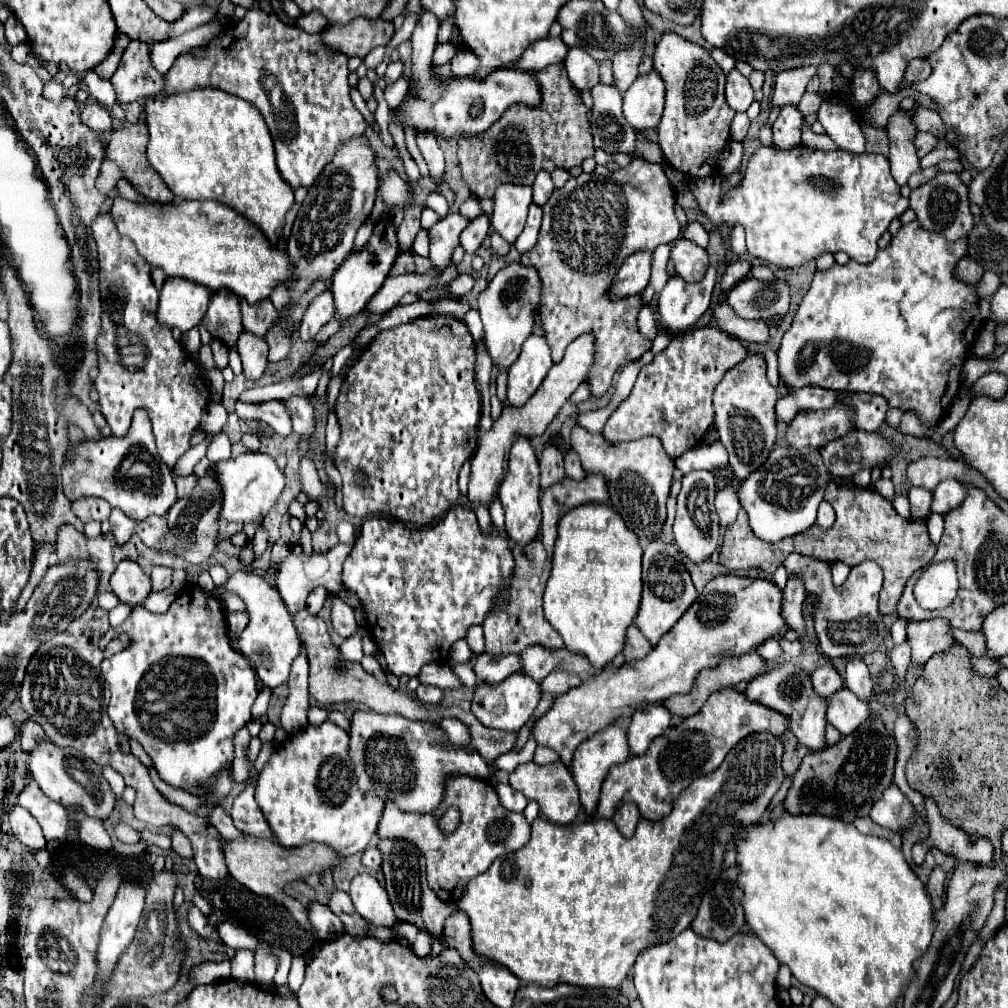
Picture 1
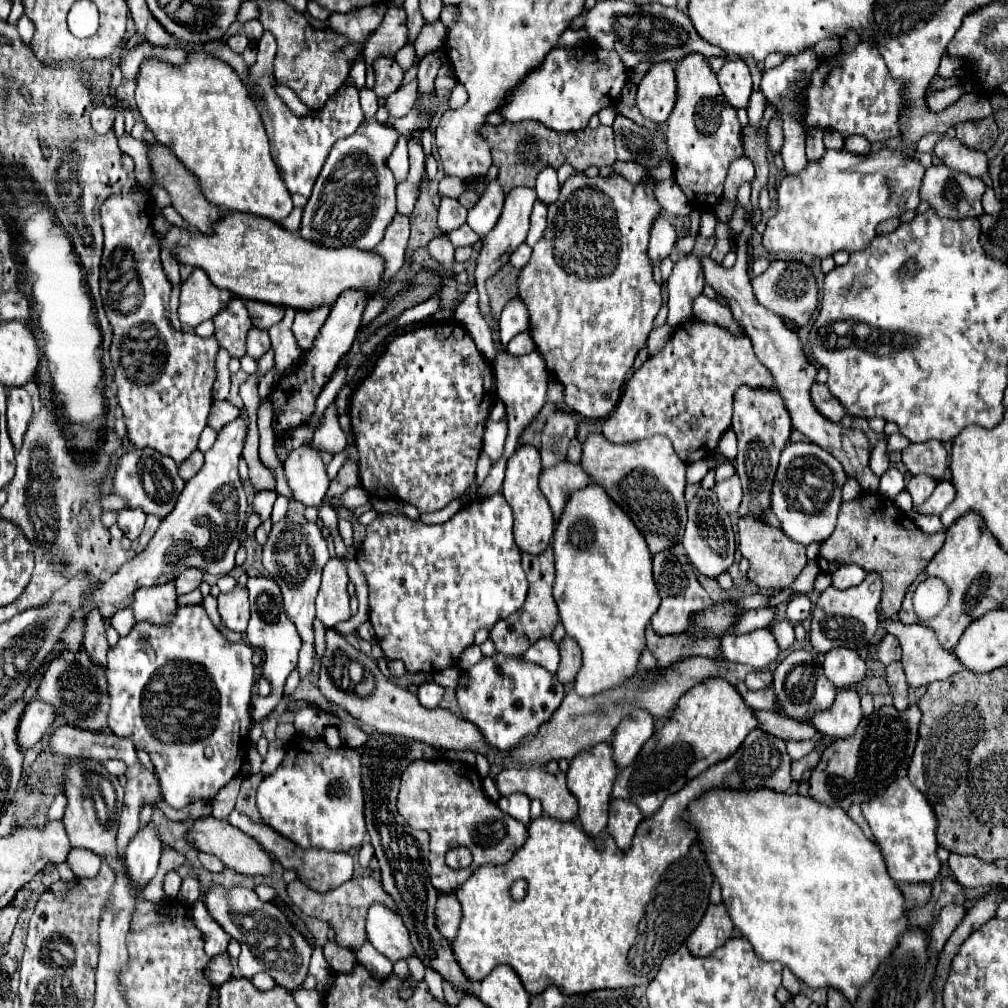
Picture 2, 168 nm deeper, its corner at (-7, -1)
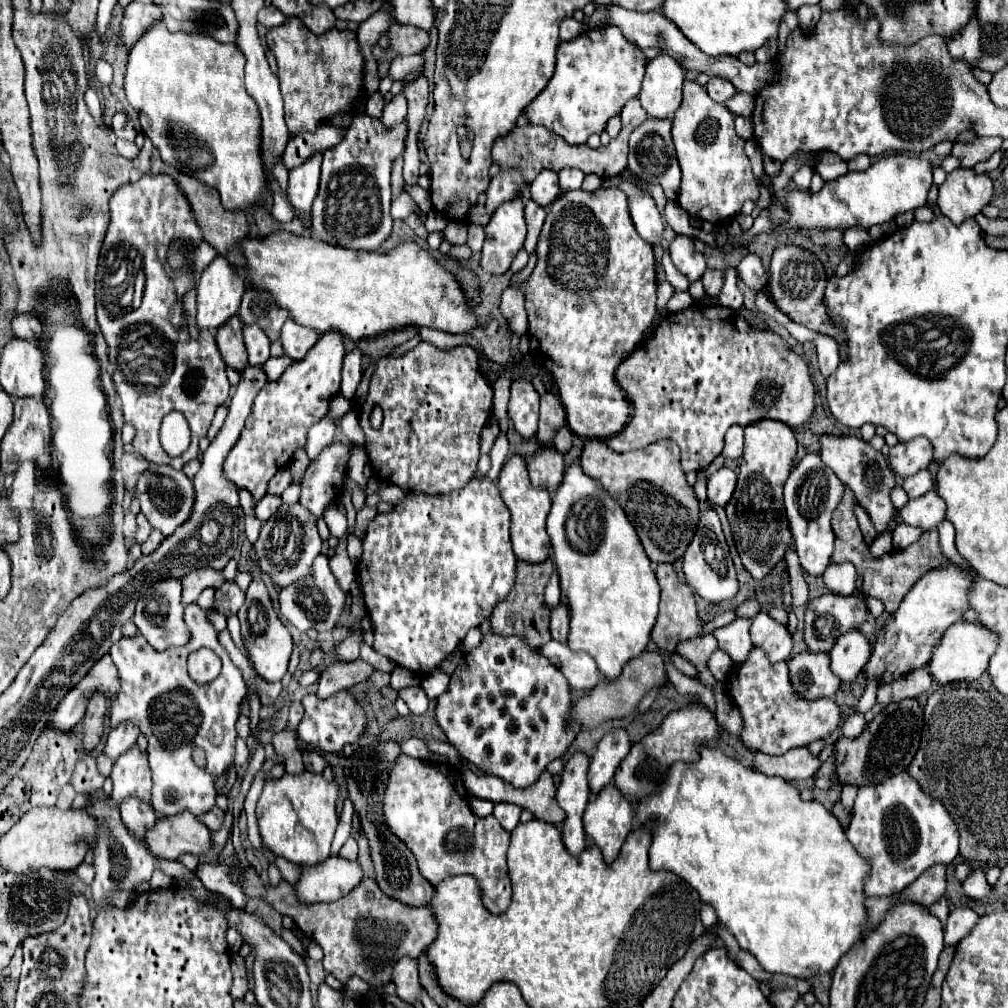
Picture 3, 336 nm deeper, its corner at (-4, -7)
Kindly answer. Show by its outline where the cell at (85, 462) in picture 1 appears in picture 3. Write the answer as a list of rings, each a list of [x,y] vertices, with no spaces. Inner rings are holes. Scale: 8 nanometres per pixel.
[[[151,464],[139,476],[139,482],[135,486],[133,496],[139,500],[141,512],[147,516],[149,524],[153,528],[161,530],[163,536],[169,536],[169,534],[175,532],[175,528],[181,522],[185,522],[185,518],[189,518],[189,508],[193,504],[193,484],[181,470],[175,470],[173,466]]]

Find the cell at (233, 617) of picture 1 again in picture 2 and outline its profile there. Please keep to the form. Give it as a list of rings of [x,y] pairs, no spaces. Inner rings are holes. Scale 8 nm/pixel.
[[[236,586],[228,594],[218,596],[218,612],[222,616],[222,622],[232,632],[246,632],[250,608],[248,608],[248,590],[242,586]]]

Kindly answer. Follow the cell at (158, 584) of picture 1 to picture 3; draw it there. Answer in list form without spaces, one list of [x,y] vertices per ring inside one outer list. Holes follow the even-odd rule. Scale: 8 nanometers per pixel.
[[[189,572],[189,576],[181,578],[183,582],[183,592],[181,592],[181,602],[183,606],[189,606],[193,602],[197,602],[199,594],[205,590],[205,588],[219,588],[225,578],[221,572]]]

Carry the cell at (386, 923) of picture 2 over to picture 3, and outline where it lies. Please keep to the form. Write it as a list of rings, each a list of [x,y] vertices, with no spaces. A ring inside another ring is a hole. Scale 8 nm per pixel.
[[[403,956],[393,966],[393,982],[397,984],[397,996],[409,1004],[419,998],[419,978],[417,978],[417,962],[409,956]]]

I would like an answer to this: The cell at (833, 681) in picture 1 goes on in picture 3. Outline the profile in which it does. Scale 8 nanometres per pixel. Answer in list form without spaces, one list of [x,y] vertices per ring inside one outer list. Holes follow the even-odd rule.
[[[851,632],[849,636],[841,636],[841,640],[837,640],[829,656],[833,674],[837,674],[843,684],[853,684],[863,666],[869,662],[871,646],[861,632]]]

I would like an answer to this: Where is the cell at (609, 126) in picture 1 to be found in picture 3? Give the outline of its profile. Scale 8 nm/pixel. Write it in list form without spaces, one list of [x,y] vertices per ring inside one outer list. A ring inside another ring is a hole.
[[[645,120],[639,128],[633,130],[629,138],[629,166],[627,166],[635,176],[647,182],[655,182],[663,186],[665,196],[675,200],[677,190],[679,190],[679,180],[681,180],[681,170],[677,164],[675,148],[671,142],[671,120]]]

